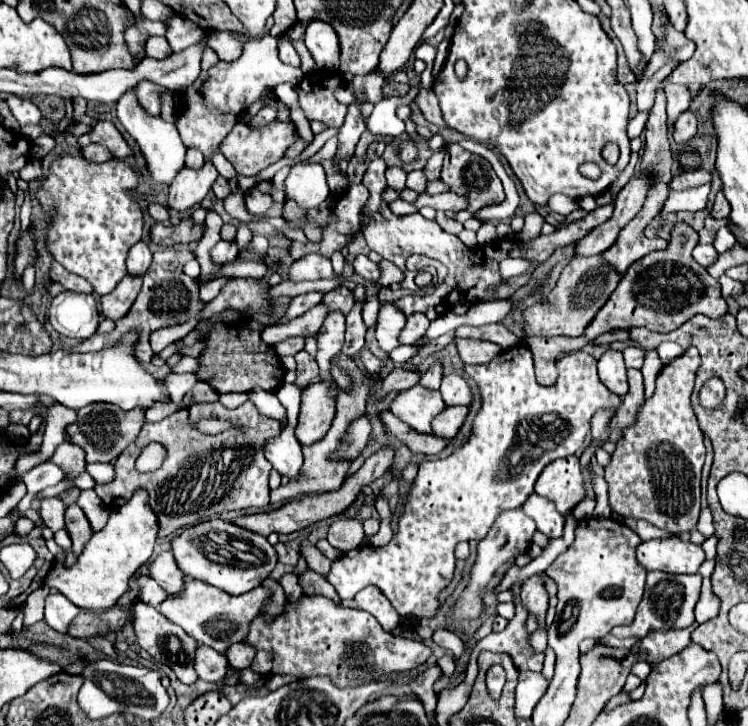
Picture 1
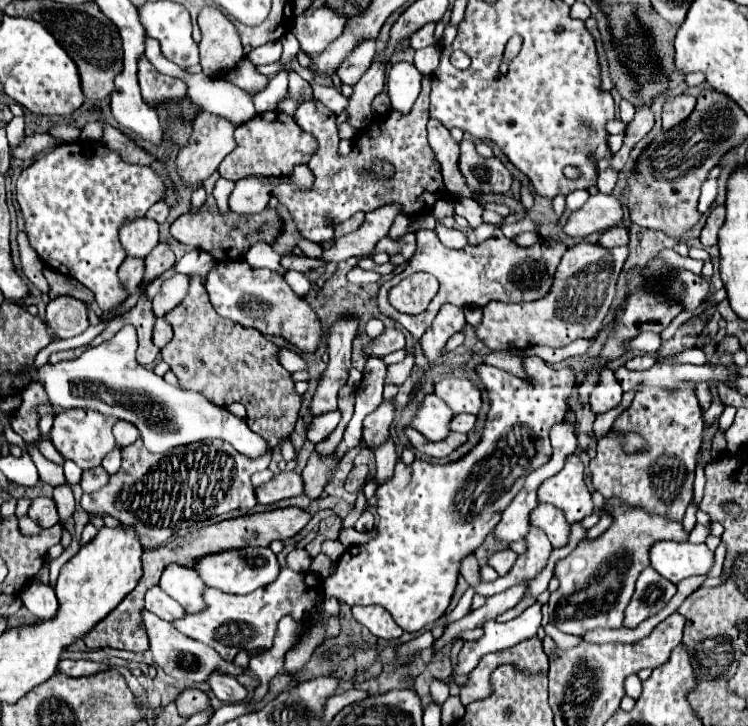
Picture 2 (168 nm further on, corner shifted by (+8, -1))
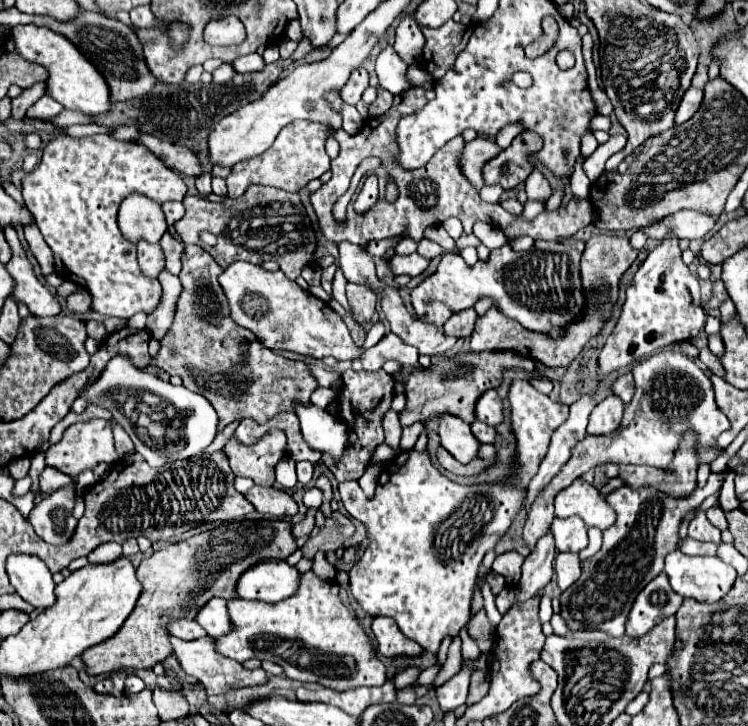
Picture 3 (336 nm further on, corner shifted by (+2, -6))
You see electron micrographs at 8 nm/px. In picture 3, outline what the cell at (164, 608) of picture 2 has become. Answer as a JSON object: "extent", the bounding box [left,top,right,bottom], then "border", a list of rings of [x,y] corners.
{"extent":[170,620,206,640],"border":[[[178,620],[170,624],[170,634],[180,640],[198,640],[206,636],[206,630],[196,620]]]}

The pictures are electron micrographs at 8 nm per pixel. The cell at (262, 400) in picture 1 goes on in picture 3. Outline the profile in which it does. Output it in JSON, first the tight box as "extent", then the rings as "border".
{"extent":[296,462,314,486],"border":[[[296,462],[296,474],[298,474],[298,482],[302,486],[306,486],[312,480],[314,474],[314,466],[310,462]]]}

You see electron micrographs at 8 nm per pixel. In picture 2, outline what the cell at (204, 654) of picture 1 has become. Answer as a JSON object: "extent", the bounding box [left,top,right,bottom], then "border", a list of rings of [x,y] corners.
{"extent":[206,671,246,703],"border":[[[214,671],[214,673],[210,673],[206,683],[214,691],[214,695],[218,699],[222,699],[224,703],[238,703],[238,701],[246,699],[246,687],[240,685],[232,675]]]}

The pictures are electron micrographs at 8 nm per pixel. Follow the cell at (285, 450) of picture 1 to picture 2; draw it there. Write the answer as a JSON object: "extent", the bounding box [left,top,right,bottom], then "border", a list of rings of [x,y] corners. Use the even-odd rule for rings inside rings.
{"extent":[16,325,272,459],"border":[[[124,325],[110,341],[104,341],[98,347],[90,347],[86,349],[80,357],[76,359],[68,359],[68,361],[60,361],[60,363],[46,363],[44,367],[34,367],[34,365],[26,365],[22,367],[16,377],[24,379],[30,377],[30,381],[44,385],[46,395],[50,399],[50,403],[54,407],[62,407],[62,409],[76,409],[76,407],[84,407],[84,409],[96,409],[102,415],[114,415],[118,419],[130,421],[138,427],[140,437],[144,439],[144,445],[148,451],[152,453],[166,453],[170,449],[174,449],[176,445],[188,445],[188,443],[196,443],[196,441],[204,441],[204,439],[224,439],[230,445],[234,445],[234,449],[250,459],[258,459],[264,457],[268,453],[272,453],[270,445],[258,435],[254,433],[246,419],[240,419],[236,415],[232,415],[228,409],[212,405],[204,395],[200,393],[192,393],[180,387],[172,387],[168,385],[162,377],[158,377],[154,371],[148,371],[144,367],[138,365],[136,361],[136,349],[138,349],[138,335],[136,329],[132,325]],[[90,391],[122,391],[122,393],[130,393],[130,395],[144,395],[148,399],[152,399],[152,403],[158,403],[160,409],[164,413],[170,413],[174,419],[166,419],[160,421],[160,425],[152,425],[144,413],[140,413],[140,409],[136,407],[128,407],[122,403],[104,403],[98,395],[90,395]]]}

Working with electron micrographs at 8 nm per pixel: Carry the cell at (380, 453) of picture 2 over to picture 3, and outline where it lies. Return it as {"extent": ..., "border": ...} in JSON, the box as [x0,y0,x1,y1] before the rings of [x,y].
{"extent":[384,410,402,452],"border":[[[390,410],[384,418],[384,434],[386,434],[386,444],[400,452],[400,436],[402,436],[402,426],[398,420],[398,412]]]}

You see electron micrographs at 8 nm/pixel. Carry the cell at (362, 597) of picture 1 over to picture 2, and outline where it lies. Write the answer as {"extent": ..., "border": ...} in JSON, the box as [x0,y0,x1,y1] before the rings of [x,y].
{"extent":[352,605,404,641],"border":[[[368,605],[368,607],[352,607],[352,615],[358,623],[362,623],[364,627],[370,629],[372,635],[376,635],[378,639],[386,639],[386,641],[392,641],[392,639],[398,639],[404,631],[392,621],[392,615],[384,609],[384,607],[378,607],[378,605]]]}

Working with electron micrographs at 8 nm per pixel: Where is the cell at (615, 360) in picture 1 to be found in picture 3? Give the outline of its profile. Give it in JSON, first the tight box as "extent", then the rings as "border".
{"extent":[588,394,624,436],"border":[[[610,394],[606,400],[602,400],[590,414],[588,422],[588,434],[600,436],[600,434],[610,434],[620,426],[622,420],[622,410],[624,404],[618,396]]]}

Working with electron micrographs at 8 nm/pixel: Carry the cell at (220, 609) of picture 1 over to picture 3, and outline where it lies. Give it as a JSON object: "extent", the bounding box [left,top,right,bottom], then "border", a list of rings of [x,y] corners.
{"extent":[216,572,388,692],"border":[[[306,572],[302,574],[302,586],[298,588],[298,594],[294,598],[276,604],[266,604],[262,600],[242,600],[242,598],[230,600],[228,612],[234,622],[234,630],[222,638],[216,638],[218,652],[238,662],[244,662],[248,658],[276,662],[284,668],[284,674],[288,678],[300,682],[318,682],[336,692],[346,692],[358,686],[382,686],[388,680],[386,666],[380,662],[370,636],[364,632],[364,626],[342,604],[338,590],[340,586],[334,580],[324,580],[314,572]]]}

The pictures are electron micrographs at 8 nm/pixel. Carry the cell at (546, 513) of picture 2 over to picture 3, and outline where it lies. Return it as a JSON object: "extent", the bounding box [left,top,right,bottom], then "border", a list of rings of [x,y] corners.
{"extent":[550,516,588,552],"border":[[[578,516],[554,518],[550,528],[560,552],[580,552],[588,546],[588,526]]]}

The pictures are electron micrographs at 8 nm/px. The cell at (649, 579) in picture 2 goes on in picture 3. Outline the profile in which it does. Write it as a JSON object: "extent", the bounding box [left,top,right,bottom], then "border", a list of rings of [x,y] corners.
{"extent":[626,572,682,636],"border":[[[662,572],[658,574],[634,600],[632,610],[626,620],[626,634],[628,636],[644,636],[650,632],[662,618],[668,618],[678,612],[682,604],[682,596],[676,594],[670,584],[668,576]]]}

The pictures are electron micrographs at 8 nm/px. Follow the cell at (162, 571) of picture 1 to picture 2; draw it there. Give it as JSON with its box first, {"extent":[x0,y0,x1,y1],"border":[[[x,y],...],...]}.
{"extent":[160,565,204,613],"border":[[[168,565],[160,577],[160,589],[166,591],[172,599],[176,599],[188,613],[196,613],[204,607],[200,593],[204,591],[204,583],[200,577],[182,565]]]}

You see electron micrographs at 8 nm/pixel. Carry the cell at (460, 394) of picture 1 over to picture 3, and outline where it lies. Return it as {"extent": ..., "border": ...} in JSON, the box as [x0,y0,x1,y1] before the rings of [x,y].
{"extent":[476,390,504,426],"border":[[[488,390],[478,400],[476,418],[486,422],[486,424],[490,424],[490,426],[498,426],[504,420],[504,406],[502,406],[502,400],[500,400],[496,390]]]}

